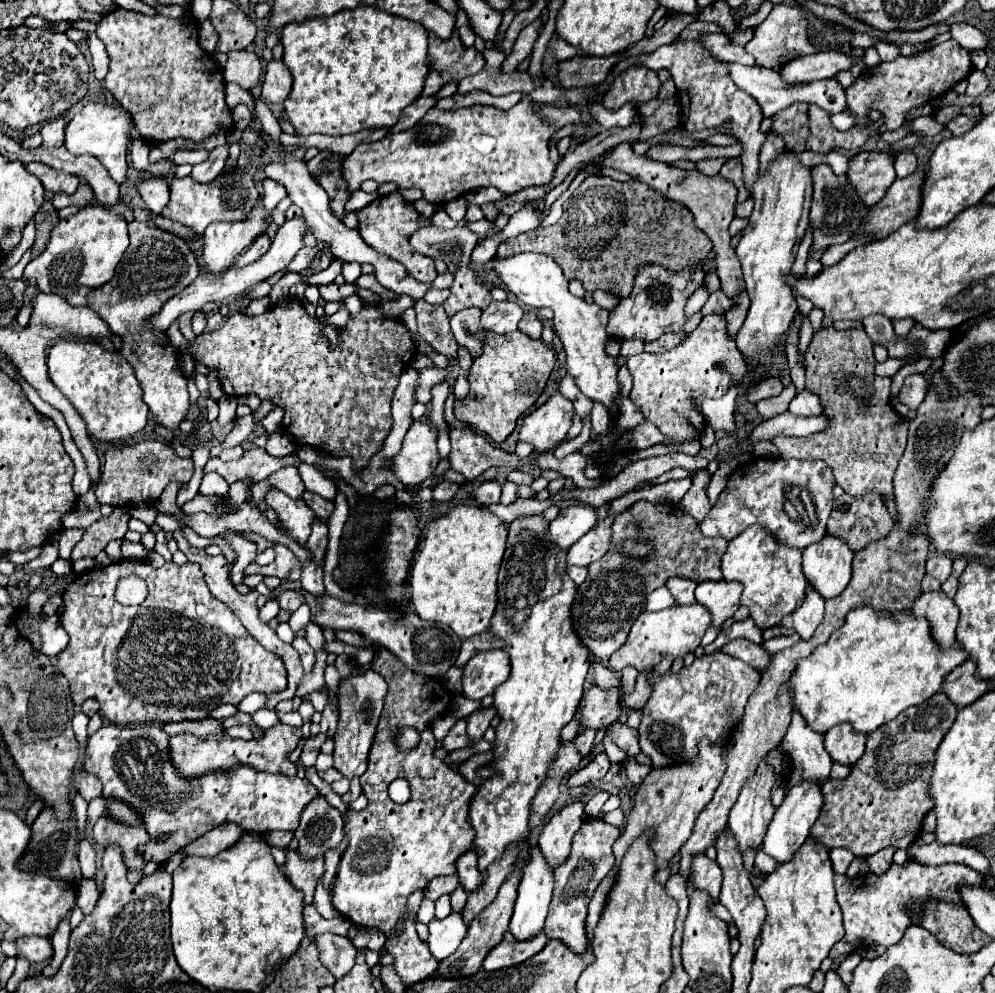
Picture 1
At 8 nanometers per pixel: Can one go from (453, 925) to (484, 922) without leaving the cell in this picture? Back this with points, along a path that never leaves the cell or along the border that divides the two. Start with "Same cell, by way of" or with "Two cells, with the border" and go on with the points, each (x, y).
Two cells, with the border (439, 961), (451, 956), (458, 949), (458, 946), (460, 946), (465, 938), (467, 925)

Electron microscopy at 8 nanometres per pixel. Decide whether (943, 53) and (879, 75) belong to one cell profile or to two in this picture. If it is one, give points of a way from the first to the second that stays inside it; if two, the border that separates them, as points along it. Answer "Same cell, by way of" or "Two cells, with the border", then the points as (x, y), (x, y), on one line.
Same cell, by way of (909, 69)

